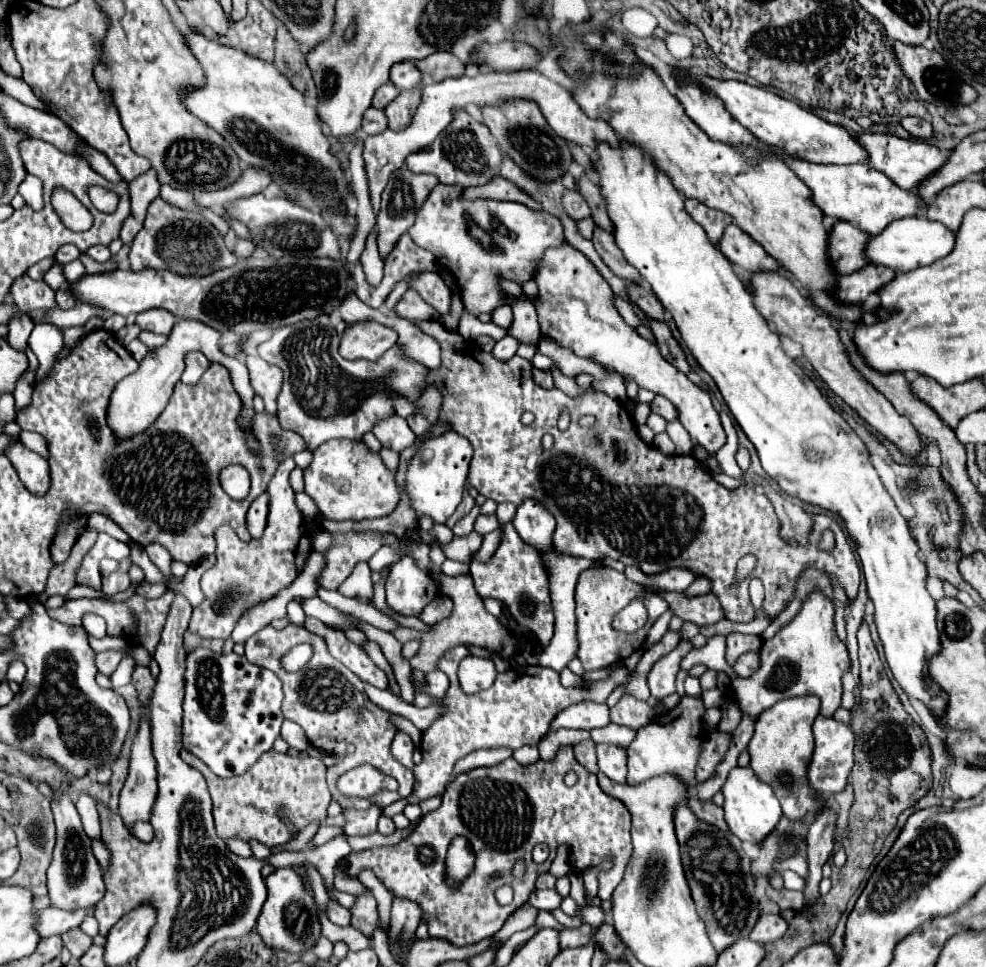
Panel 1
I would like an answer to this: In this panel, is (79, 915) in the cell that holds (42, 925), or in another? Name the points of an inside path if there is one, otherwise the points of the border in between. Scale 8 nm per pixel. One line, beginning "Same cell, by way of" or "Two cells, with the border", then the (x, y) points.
Same cell, by way of (60, 926)

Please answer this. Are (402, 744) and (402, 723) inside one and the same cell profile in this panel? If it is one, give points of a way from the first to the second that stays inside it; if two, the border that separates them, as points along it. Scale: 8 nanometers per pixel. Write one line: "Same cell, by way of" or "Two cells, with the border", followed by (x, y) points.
Two cells, with the border (399, 731), (408, 734), (408, 736), (412, 738), (414, 745), (416, 747)

